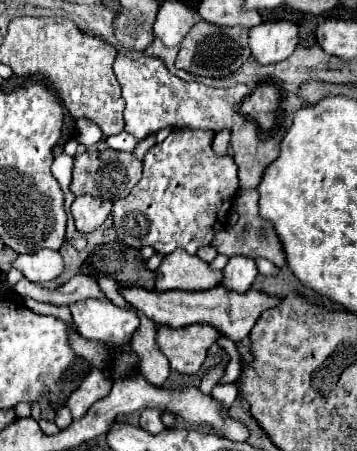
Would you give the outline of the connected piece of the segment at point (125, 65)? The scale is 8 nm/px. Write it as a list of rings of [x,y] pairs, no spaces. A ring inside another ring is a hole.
[[[124,54],[116,56],[114,62],[116,78],[122,86],[122,98],[126,102],[124,120],[126,132],[130,132],[138,144],[134,148],[134,156],[138,160],[156,144],[156,132],[162,128],[194,128],[194,130],[212,130],[222,132],[230,130],[230,144],[234,150],[234,158],[238,164],[240,188],[258,188],[264,170],[274,162],[280,150],[280,140],[284,134],[284,122],[274,134],[262,134],[258,124],[244,114],[240,114],[240,104],[248,96],[248,86],[238,84],[234,88],[208,88],[200,82],[186,82],[176,78],[160,58],[144,56],[140,60],[130,60]],[[260,154],[260,164],[258,164]]]

